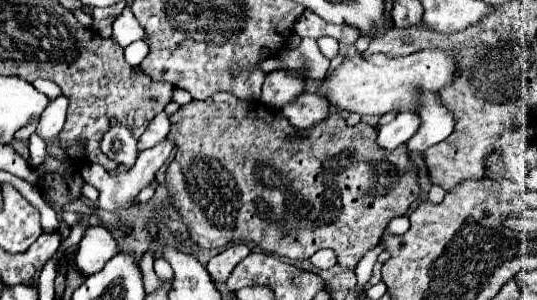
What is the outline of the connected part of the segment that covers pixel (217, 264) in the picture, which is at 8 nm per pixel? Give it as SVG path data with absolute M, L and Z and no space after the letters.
M235 244L229 246L227 250L223 250L221 254L213 256L207 264L207 272L209 276L217 282L217 284L225 284L225 280L231 276L233 268L249 254L251 250L245 244Z

